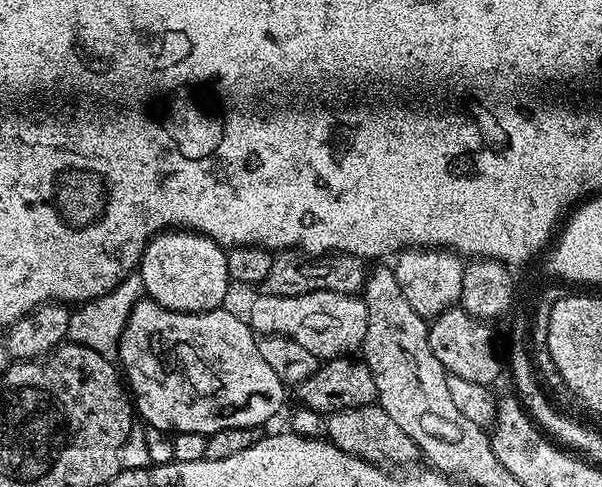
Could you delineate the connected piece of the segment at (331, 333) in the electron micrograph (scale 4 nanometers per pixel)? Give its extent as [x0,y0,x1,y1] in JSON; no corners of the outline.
[246,292,368,360]

